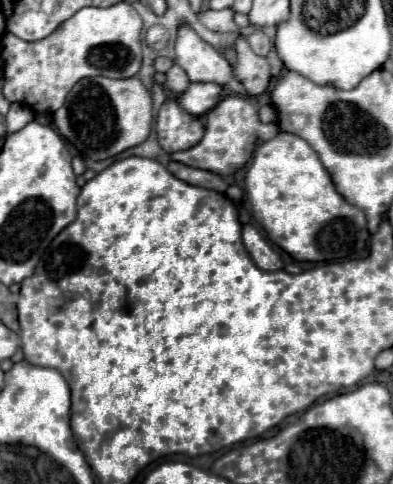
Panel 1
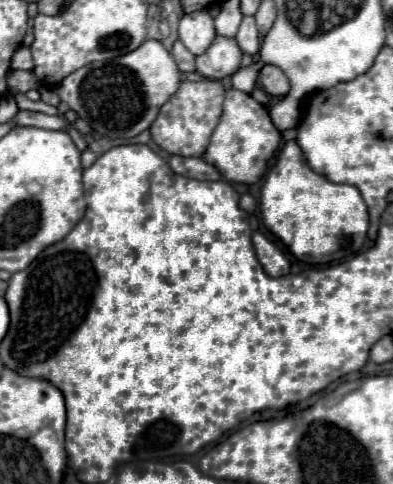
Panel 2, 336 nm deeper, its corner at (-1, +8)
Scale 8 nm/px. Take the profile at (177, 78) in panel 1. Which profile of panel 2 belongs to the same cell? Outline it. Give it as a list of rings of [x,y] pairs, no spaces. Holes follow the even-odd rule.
[[[217,36],[209,50],[197,56],[197,72],[211,80],[233,76],[241,66],[241,56],[243,52],[235,38]]]

